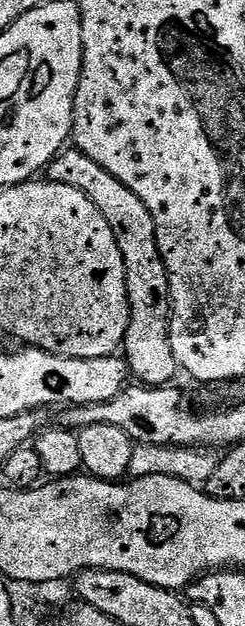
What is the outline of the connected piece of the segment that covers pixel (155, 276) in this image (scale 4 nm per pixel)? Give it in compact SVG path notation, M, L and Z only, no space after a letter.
M76 147L66 148L53 158L52 163L47 166L47 177L48 180L55 183L63 183L67 187L83 190L91 199L91 203L95 203L95 207L99 207L99 211L107 219L107 223L111 227L111 231L121 248L121 254L125 263L127 291L129 292L129 330L125 336L125 344L123 346L124 360L129 362L130 374L136 380L138 377L141 380L138 382L142 386L168 386L172 382L169 380L176 373L179 373L175 351L171 351L171 343L169 342L169 318L173 311L173 303L169 295L167 267L159 251L159 243L155 235L155 223L151 219L151 211L147 211L143 199L139 199L139 195L135 195L135 191L123 187L123 183L119 183L119 179L115 179L115 175L111 175L111 171L103 171L103 167L99 167L99 163L95 163L95 159L87 159L87 155L83 155L80 149Z

